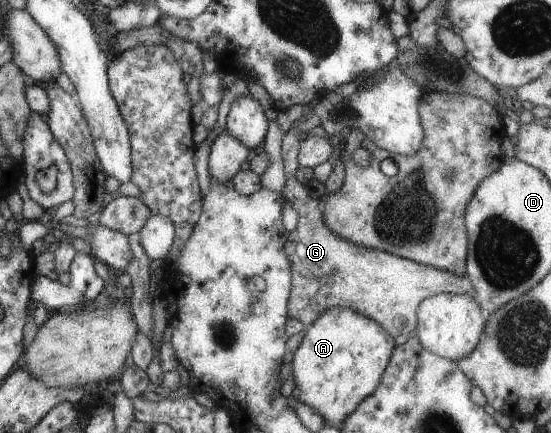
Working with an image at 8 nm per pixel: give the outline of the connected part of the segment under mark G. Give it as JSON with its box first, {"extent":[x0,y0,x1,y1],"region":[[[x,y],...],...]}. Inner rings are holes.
{"extent":[280,112,473,336],"region":[[[305,112],[292,123],[294,130],[284,132],[280,156],[283,162],[285,183],[281,194],[297,212],[296,226],[287,233],[283,253],[287,256],[291,289],[287,300],[288,316],[298,319],[306,327],[323,310],[344,307],[375,320],[390,336],[414,333],[417,323],[417,306],[426,297],[438,293],[468,295],[473,298],[473,286],[464,272],[456,276],[451,272],[424,266],[413,260],[404,260],[390,253],[355,245],[336,236],[322,220],[323,205],[320,199],[307,195],[305,187],[295,177],[298,168],[298,135],[319,125],[318,118]]]}

